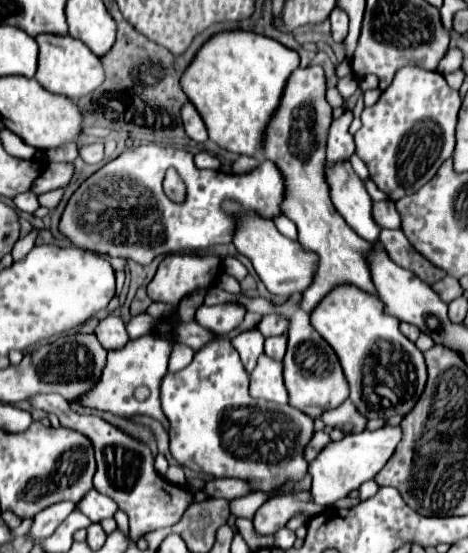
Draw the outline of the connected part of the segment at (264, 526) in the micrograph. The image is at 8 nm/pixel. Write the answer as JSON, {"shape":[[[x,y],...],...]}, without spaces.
{"shape":[[[275,495],[259,507],[259,511],[255,513],[253,525],[255,525],[255,531],[259,531],[261,535],[273,535],[281,527],[285,527],[285,523],[297,513],[305,513],[313,517],[315,513],[321,513],[321,511],[323,509],[319,505],[301,503],[291,495]]]}

